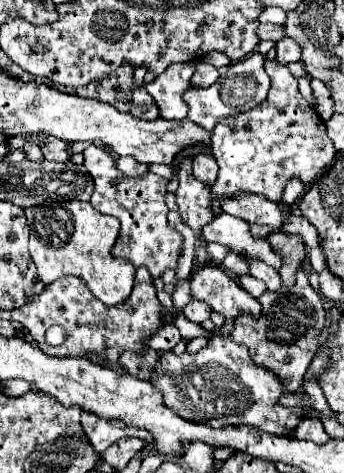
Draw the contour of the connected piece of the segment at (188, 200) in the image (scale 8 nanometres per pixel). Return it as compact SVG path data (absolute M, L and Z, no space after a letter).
M182 161L178 167L178 183L180 187L176 189L176 203L178 203L178 213L182 221L194 231L196 239L200 239L202 227L212 221L212 213L208 213L208 193L210 189L202 183L198 183L192 175L192 161Z

